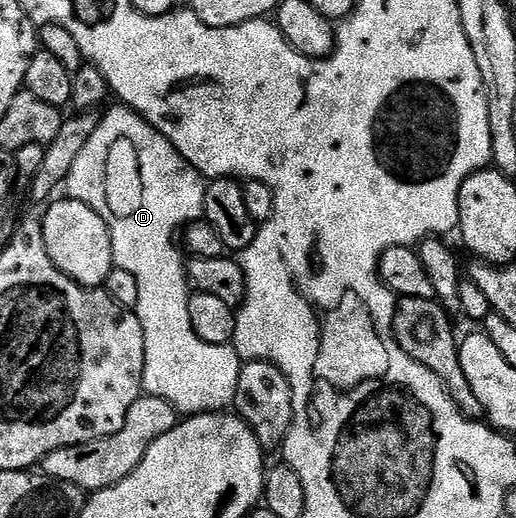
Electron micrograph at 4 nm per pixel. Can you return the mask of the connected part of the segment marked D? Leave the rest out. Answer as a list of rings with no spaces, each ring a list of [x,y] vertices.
[[[125,106],[117,107],[99,119],[92,138],[84,142],[84,150],[80,150],[76,162],[72,162],[72,170],[64,185],[65,195],[84,202],[84,206],[92,206],[92,210],[104,218],[112,238],[114,266],[136,274],[140,286],[136,311],[144,330],[146,351],[142,375],[145,395],[164,398],[182,414],[221,412],[234,403],[236,382],[240,382],[244,360],[230,344],[209,344],[192,330],[192,321],[188,319],[191,289],[186,279],[186,264],[182,260],[183,249],[180,244],[178,249],[174,241],[187,225],[203,219],[207,181],[141,114]]]

